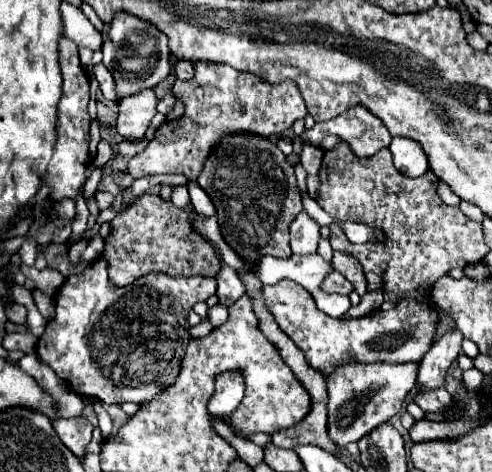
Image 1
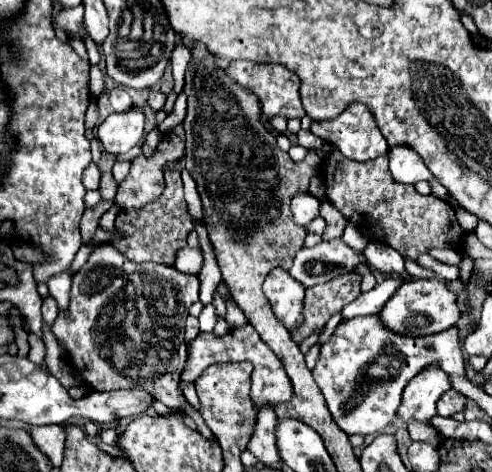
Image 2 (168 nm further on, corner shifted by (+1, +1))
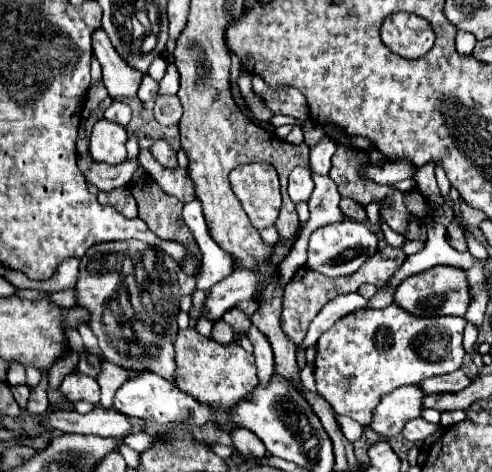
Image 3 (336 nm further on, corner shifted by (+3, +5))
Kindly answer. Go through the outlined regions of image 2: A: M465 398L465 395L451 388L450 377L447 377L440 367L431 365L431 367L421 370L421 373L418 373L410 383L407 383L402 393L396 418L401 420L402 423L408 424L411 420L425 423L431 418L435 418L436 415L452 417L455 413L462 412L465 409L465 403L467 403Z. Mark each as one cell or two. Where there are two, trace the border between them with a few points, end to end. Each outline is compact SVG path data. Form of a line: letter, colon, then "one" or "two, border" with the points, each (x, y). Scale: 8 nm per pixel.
A: two, border (452, 388), (449, 388), (435, 404), (438, 414)

